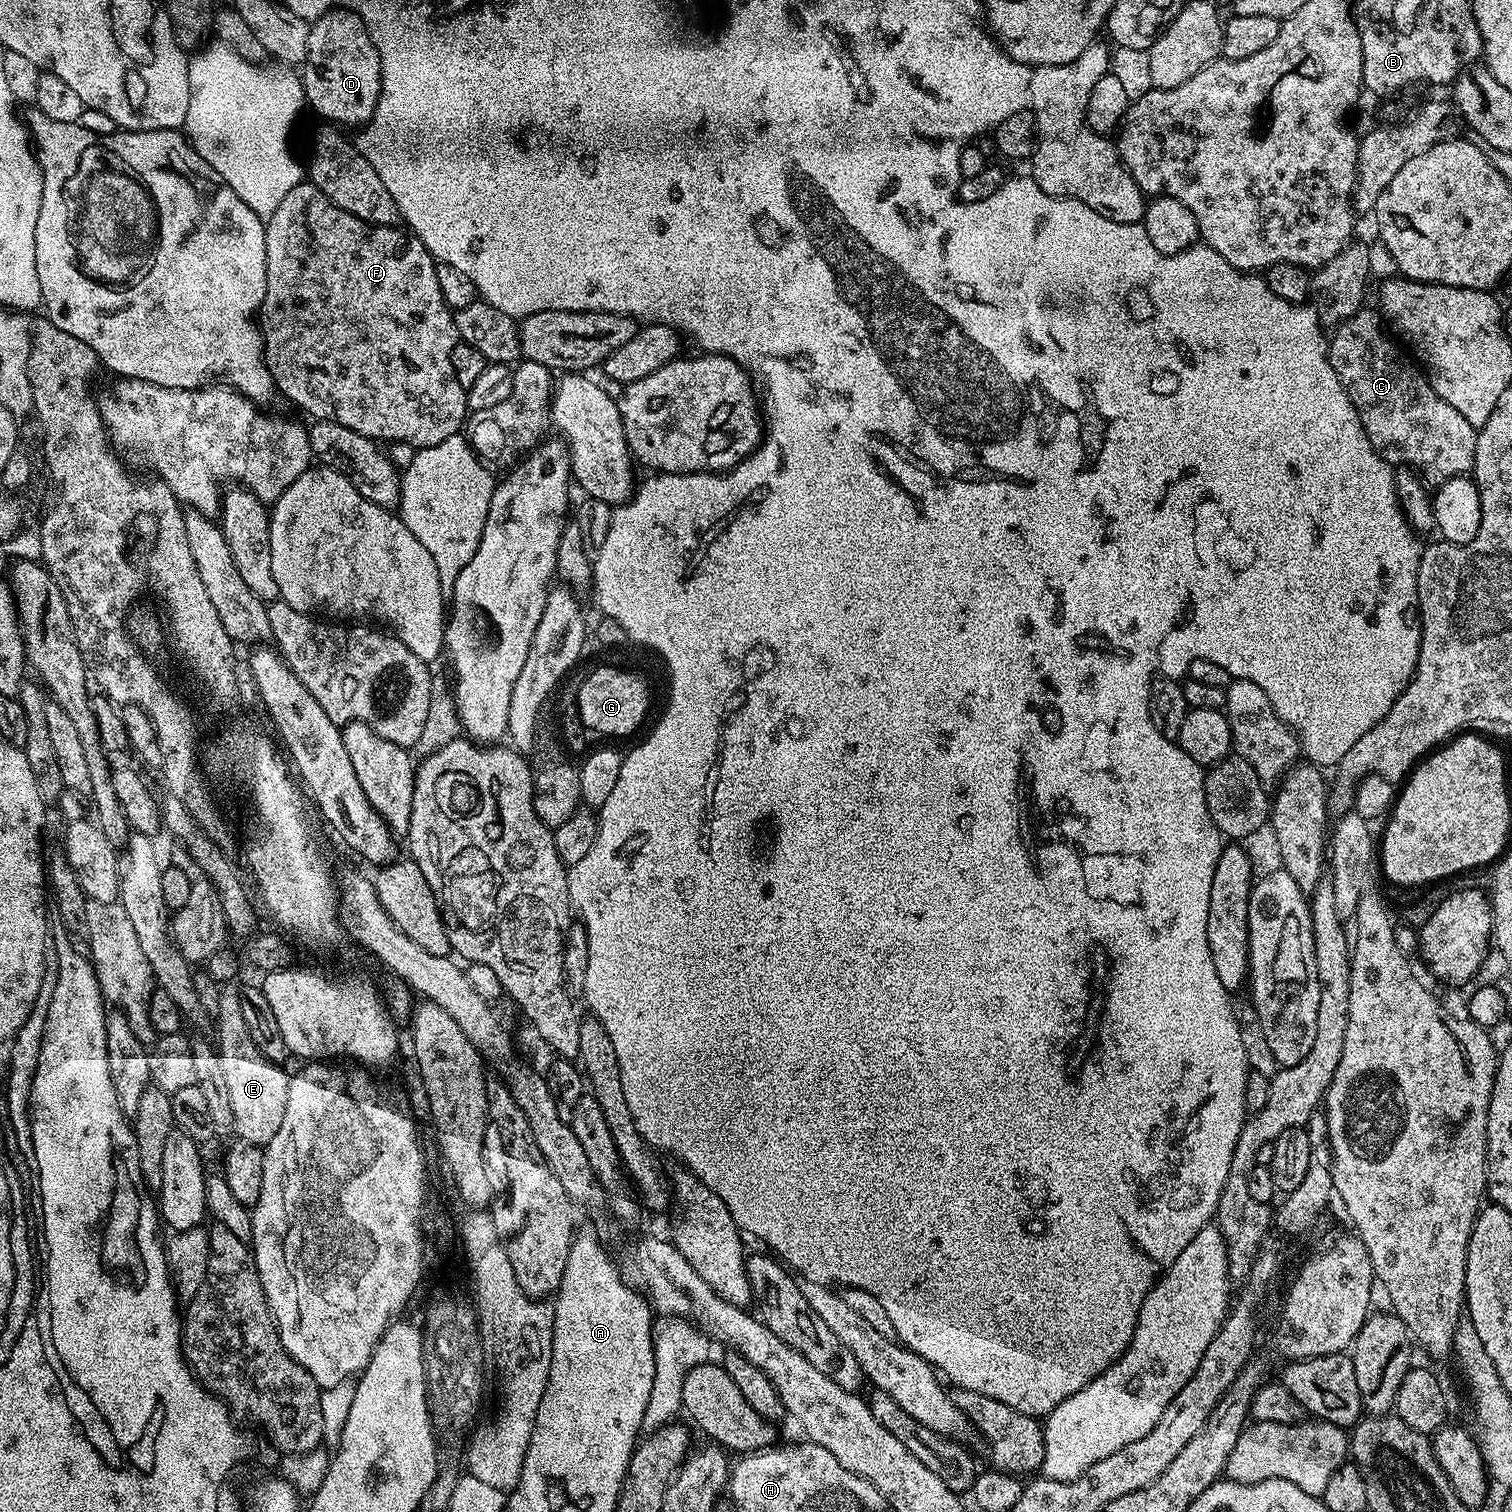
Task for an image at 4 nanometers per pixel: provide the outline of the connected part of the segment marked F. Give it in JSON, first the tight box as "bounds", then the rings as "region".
{"bounds":[258,182,470,449],"region":[[[302,182],[298,186],[294,186],[294,190],[290,190],[290,194],[286,194],[282,198],[282,202],[278,202],[278,210],[274,210],[274,214],[264,226],[264,237],[266,238],[266,294],[260,307],[258,319],[260,321],[260,333],[264,335],[264,361],[270,370],[270,374],[276,380],[276,387],[282,393],[282,396],[284,392],[286,399],[293,400],[304,412],[312,411],[313,417],[336,420],[342,426],[346,426],[363,436],[371,436],[377,442],[385,442],[384,440],[388,440],[387,442],[406,442],[418,449],[434,446],[446,438],[457,435],[465,427],[466,417],[469,415],[470,409],[468,407],[467,391],[460,385],[458,378],[454,378],[454,366],[450,362],[450,354],[454,354],[454,346],[461,343],[461,339],[456,329],[456,318],[453,309],[444,300],[444,295],[439,286],[438,274],[436,273],[437,261],[433,260],[426,250],[426,246],[418,237],[412,235],[411,231],[401,228],[400,226],[389,226],[386,224],[367,224],[362,218],[358,218],[354,214],[334,206],[334,202],[330,202],[330,198],[326,198],[326,194],[322,194],[322,190],[315,188],[311,182]]]}

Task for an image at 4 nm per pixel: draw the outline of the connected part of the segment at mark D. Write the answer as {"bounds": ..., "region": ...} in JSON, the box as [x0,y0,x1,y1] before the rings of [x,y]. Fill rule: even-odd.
{"bounds":[302,8,380,126],"region":[[[330,8],[311,21],[302,65],[302,83],[307,107],[325,116],[328,119],[325,121],[336,126],[367,125],[380,97],[380,55],[364,20],[356,11]]]}

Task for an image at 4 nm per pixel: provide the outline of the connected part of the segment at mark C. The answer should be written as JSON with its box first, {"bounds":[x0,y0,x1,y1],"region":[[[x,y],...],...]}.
{"bounds":[1328,306,1478,486],"region":[[[1361,306],[1350,318],[1335,325],[1333,332],[1336,333],[1328,340],[1328,361],[1330,366],[1334,366],[1354,410],[1358,410],[1366,438],[1370,438],[1370,446],[1389,464],[1419,470],[1425,481],[1433,480],[1436,486],[1455,476],[1471,473],[1478,429],[1466,422],[1450,402],[1442,402],[1442,398],[1438,398],[1428,383],[1427,375],[1411,359],[1408,361],[1403,350],[1388,337],[1389,329],[1382,323],[1381,313],[1375,307],[1368,307]]]}

